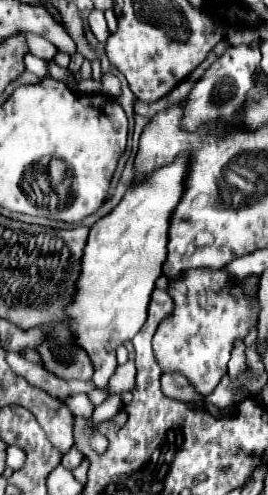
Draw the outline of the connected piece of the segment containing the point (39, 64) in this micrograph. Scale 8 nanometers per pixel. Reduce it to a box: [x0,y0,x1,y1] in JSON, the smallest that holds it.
[24,53,48,79]

